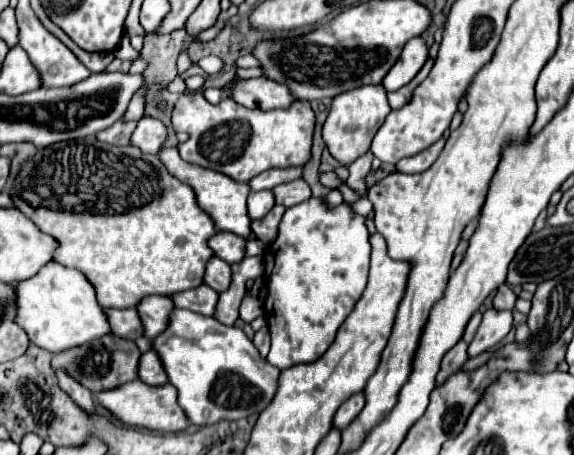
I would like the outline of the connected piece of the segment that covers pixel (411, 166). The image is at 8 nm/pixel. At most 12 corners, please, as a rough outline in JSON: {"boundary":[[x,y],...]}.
{"boundary":[[444,137],[430,149],[400,159],[396,171],[420,173],[438,159]]}

